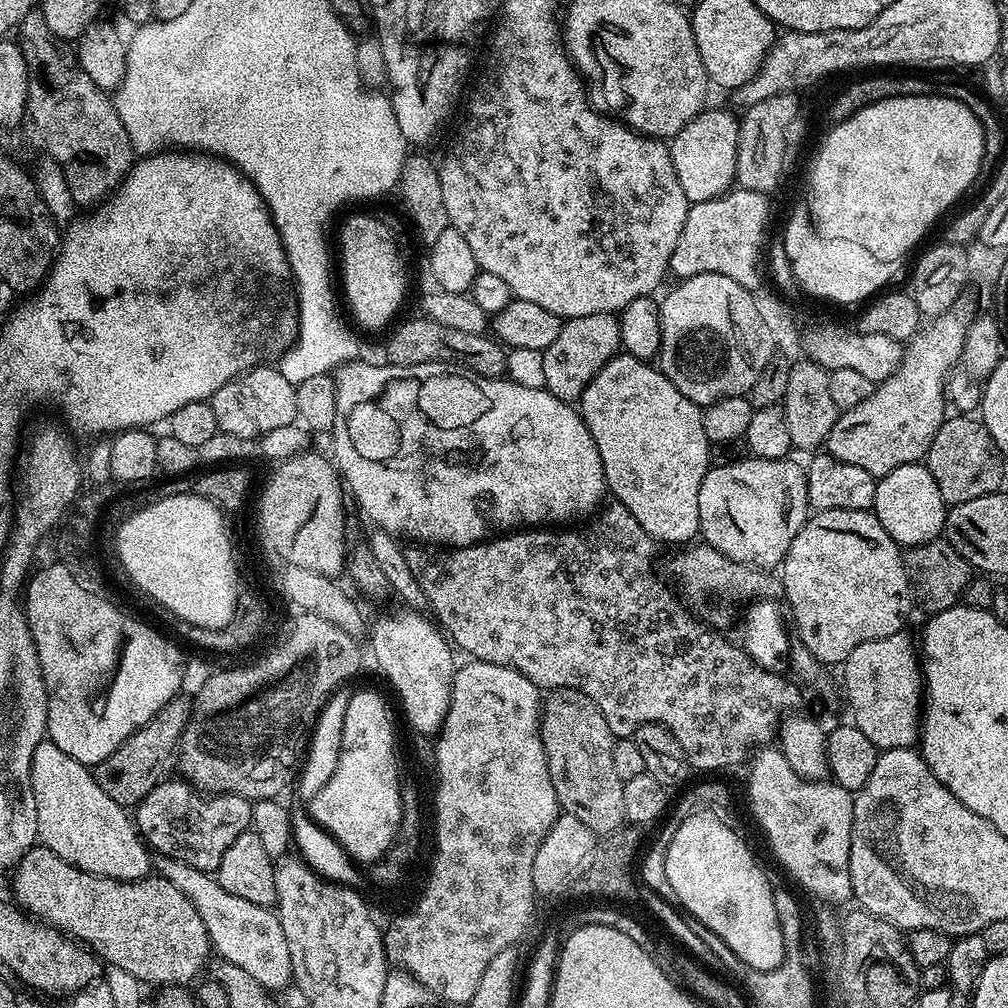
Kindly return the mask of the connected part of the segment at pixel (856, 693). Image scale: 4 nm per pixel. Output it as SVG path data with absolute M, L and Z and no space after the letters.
M907 631L854 646L844 659L844 692L855 724L877 750L911 748L917 743L922 719L922 668L914 640Z

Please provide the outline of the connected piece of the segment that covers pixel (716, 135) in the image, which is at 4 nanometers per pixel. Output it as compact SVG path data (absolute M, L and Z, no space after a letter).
M720 108L699 112L679 134L671 137L674 174L682 182L682 194L692 204L723 196L733 187L736 177L736 147L740 137L740 120Z

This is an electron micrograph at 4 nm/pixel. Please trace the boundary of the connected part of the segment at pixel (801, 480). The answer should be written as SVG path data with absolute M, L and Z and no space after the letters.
M741 458L730 466L709 467L698 490L699 535L707 547L751 568L775 569L810 515L806 472L792 461Z

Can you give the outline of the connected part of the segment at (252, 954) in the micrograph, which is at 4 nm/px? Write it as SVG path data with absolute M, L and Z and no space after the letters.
M157 855L153 859L153 869L162 877L166 878L172 885L178 887L194 903L195 909L206 923L208 937L211 938L213 949L217 955L247 971L258 982L266 986L271 992L280 992L288 988L292 983L293 963L290 962L290 950L286 943L286 936L282 931L280 917L273 909L255 906L246 898L235 897L228 890L222 889L220 883L211 873L198 870L196 867L188 866L177 859L168 856Z

